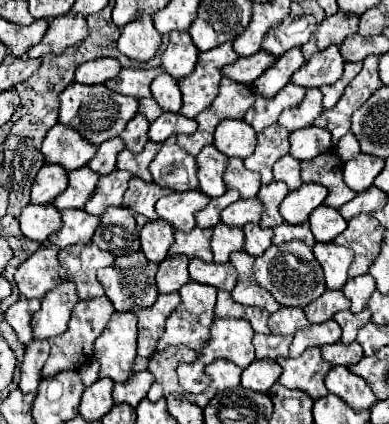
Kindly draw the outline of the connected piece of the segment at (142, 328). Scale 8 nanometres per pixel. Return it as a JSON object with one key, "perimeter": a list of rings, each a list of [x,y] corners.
{"perimeter":[[[158,294],[158,300],[150,308],[132,310],[138,316],[138,356],[150,358],[156,352],[156,342],[164,334],[166,318],[178,308],[180,294]]]}

